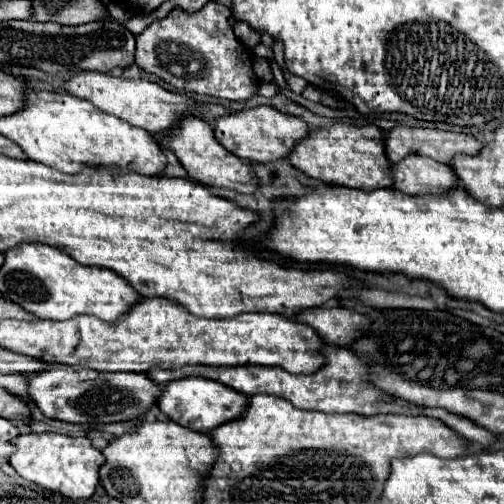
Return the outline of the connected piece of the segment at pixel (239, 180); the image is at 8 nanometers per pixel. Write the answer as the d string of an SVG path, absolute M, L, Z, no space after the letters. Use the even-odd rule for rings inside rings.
M195 116L183 118L181 124L161 140L161 144L171 148L177 154L189 178L193 178L195 182L201 182L205 186L215 186L215 188L229 188L239 194L251 194L259 186L259 178L255 176L255 172L251 172L251 162L241 160L233 156L229 150L225 150L215 140L213 126L209 126L201 118L195 118Z

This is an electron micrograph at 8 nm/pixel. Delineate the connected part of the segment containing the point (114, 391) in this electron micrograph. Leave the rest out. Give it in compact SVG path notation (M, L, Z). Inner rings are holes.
M55 366L51 370L29 376L29 394L33 402L41 408L47 418L57 418L63 422L125 422L143 418L145 412L157 404L157 396L161 396L159 384L151 382L147 374L127 374L127 372L97 372L83 366Z

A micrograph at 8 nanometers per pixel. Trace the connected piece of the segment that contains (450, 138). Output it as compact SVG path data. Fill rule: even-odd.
M395 126L387 134L387 156L393 164L411 154L423 154L437 162L451 164L455 154L479 154L483 144L475 136L455 134L431 128L407 128Z

